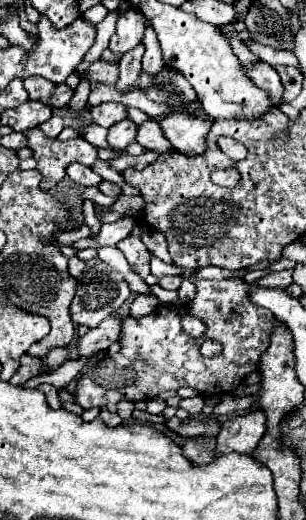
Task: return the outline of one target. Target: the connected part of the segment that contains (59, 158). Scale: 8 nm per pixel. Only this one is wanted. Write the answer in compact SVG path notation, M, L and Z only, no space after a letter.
M30 129L26 133L28 149L32 151L32 157L36 159L36 169L42 173L40 189L48 191L54 187L62 177L70 163L82 163L82 165L94 165L96 163L96 147L84 141L82 137L60 141L60 139L48 139L40 129Z

